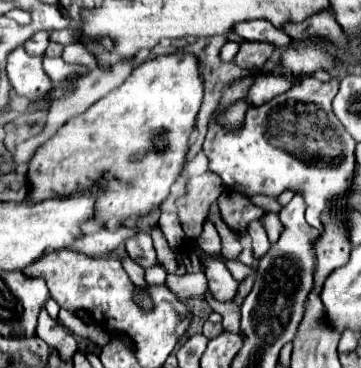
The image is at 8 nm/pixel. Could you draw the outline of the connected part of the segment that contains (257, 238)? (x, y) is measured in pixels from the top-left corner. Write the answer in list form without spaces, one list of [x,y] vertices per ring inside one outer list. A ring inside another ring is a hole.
[[[256,222],[256,224],[250,224],[248,228],[250,228],[250,238],[252,238],[254,258],[258,260],[258,258],[264,256],[264,254],[268,252],[268,248],[270,248],[270,244],[268,244],[268,236],[266,236],[262,224],[258,224],[258,222]]]

